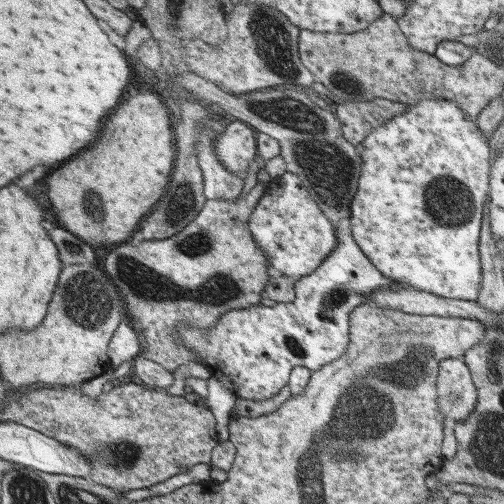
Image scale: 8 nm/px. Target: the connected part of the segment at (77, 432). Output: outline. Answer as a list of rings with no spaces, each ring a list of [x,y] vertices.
[[[134,382],[117,386],[109,394],[101,394],[99,400],[91,400],[75,388],[33,390],[13,400],[9,416],[13,416],[13,420],[21,420],[25,416],[25,424],[33,424],[31,428],[37,428],[66,445],[78,448],[93,463],[93,481],[125,493],[165,482],[201,462],[210,465],[213,451],[223,439],[218,420],[208,407],[197,406],[186,397],[169,395],[165,389],[148,388],[145,384]]]

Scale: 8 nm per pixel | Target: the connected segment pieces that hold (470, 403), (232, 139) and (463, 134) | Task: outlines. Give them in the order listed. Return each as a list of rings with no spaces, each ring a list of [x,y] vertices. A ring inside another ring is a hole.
[[[461,358],[439,361],[436,404],[448,420],[462,421],[475,410],[475,389],[471,372],[467,372],[467,364]]]
[[[236,119],[215,142],[218,159],[235,174],[249,174],[253,160],[260,161],[257,150],[257,130],[246,122]]]
[[[425,99],[417,101],[415,105],[405,106],[403,113],[391,117],[387,122],[372,130],[363,137],[363,143],[357,145],[362,163],[360,164],[360,176],[357,183],[356,192],[353,195],[351,204],[352,218],[346,223],[355,237],[356,243],[363,250],[363,253],[371,261],[380,273],[393,282],[398,282],[399,286],[409,286],[421,292],[427,292],[441,298],[452,298],[453,300],[478,299],[481,284],[481,262],[479,261],[479,225],[483,215],[485,196],[488,194],[488,172],[490,171],[491,153],[487,140],[478,131],[475,121],[472,121],[453,101],[447,99]]]

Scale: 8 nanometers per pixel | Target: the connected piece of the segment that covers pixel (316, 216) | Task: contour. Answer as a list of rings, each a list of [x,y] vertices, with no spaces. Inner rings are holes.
[[[288,170],[269,182],[268,191],[256,206],[249,224],[273,272],[280,272],[296,282],[313,274],[337,248],[337,225],[325,216],[301,177]]]

